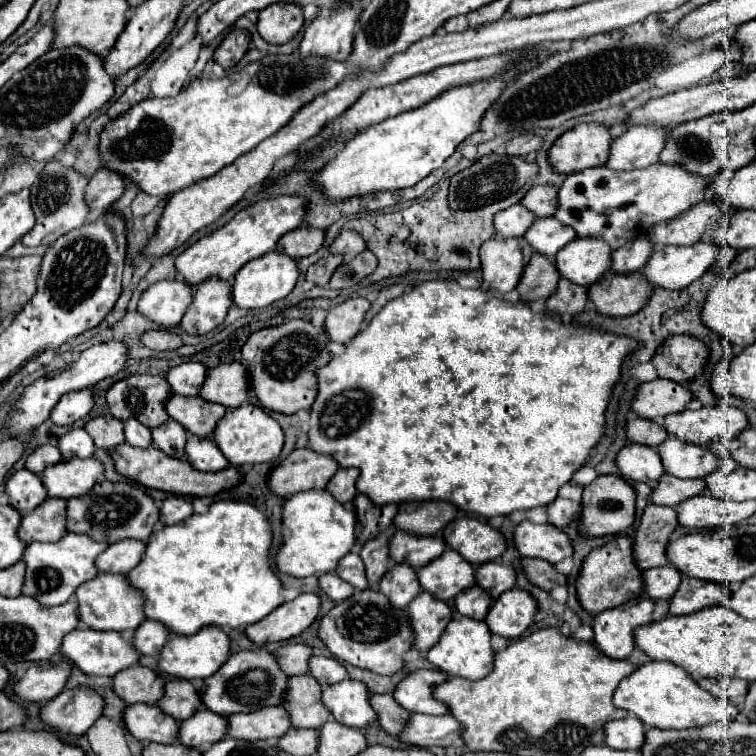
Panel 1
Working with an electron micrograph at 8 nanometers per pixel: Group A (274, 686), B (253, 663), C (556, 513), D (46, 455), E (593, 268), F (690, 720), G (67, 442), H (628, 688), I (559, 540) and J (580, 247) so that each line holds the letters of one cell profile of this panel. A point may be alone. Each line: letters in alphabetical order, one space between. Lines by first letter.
A B
C
D
E J
F H
G
I

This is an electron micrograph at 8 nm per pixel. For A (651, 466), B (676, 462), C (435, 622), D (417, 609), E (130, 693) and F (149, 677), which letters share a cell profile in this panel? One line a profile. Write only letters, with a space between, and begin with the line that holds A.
A
B
C D
E F

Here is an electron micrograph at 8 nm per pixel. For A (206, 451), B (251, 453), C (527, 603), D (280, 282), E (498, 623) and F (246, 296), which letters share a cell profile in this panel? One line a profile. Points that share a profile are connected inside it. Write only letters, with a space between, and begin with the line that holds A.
A
B
C E
D F

